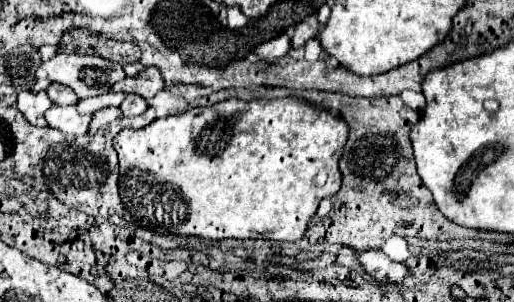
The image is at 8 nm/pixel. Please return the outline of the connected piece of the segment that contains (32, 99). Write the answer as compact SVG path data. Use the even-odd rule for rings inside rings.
M25 89L25 91L19 91L19 95L17 95L17 109L35 127L47 127L47 121L43 115L51 105L53 105L53 101L47 97L45 91L35 93L31 89Z

